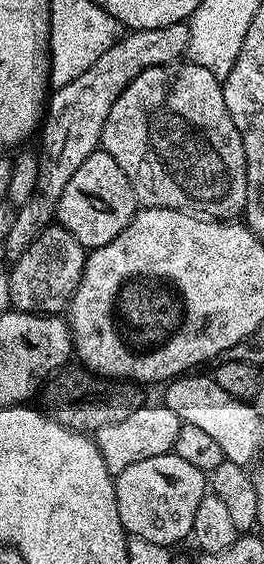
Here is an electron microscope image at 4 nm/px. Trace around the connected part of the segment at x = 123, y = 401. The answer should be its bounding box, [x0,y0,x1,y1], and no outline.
[44,365,144,433]

